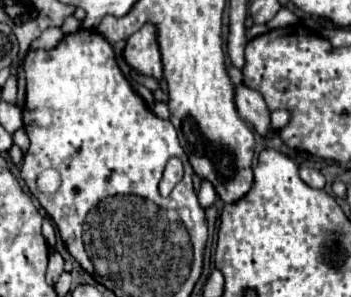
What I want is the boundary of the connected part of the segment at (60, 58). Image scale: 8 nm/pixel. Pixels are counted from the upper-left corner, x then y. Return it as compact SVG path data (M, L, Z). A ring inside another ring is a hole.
M77 31L71 35L65 35L63 41L51 49L51 51L31 51L25 59L25 73L27 73L27 97L23 105L23 123L25 131L31 139L31 147L23 157L21 163L21 177L31 189L33 195L39 197L41 207L49 213L55 227L59 229L59 235L63 243L67 245L67 251L81 263L81 267L89 273L93 273L93 263L85 251L85 243L81 243L82 227L85 223L85 215L91 207L97 207L101 199L109 199L109 195L141 195L141 199L149 199L149 203L157 203L157 207L165 207L185 231L193 229L195 235L189 231L189 239L197 239L197 243L207 241L207 219L205 211L199 205L197 193L193 189L193 167L179 145L177 131L171 125L171 121L165 121L157 117L143 99L131 89L129 81L123 77L113 47L105 41L103 35L97 31ZM169 157L179 157L185 165L185 175L181 183L175 185L171 195L163 199L157 191L157 185L161 181L165 163ZM43 169L57 169L61 173L61 189L55 195L45 195L35 191L35 179L37 171Z

